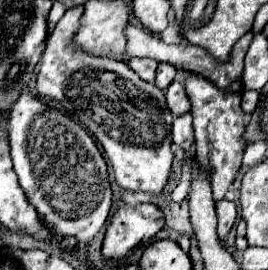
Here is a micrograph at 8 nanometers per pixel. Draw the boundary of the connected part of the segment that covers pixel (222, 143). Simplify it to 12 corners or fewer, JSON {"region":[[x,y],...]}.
{"region":[[184,72],[196,158],[214,200],[244,154],[242,82],[216,88]]}

